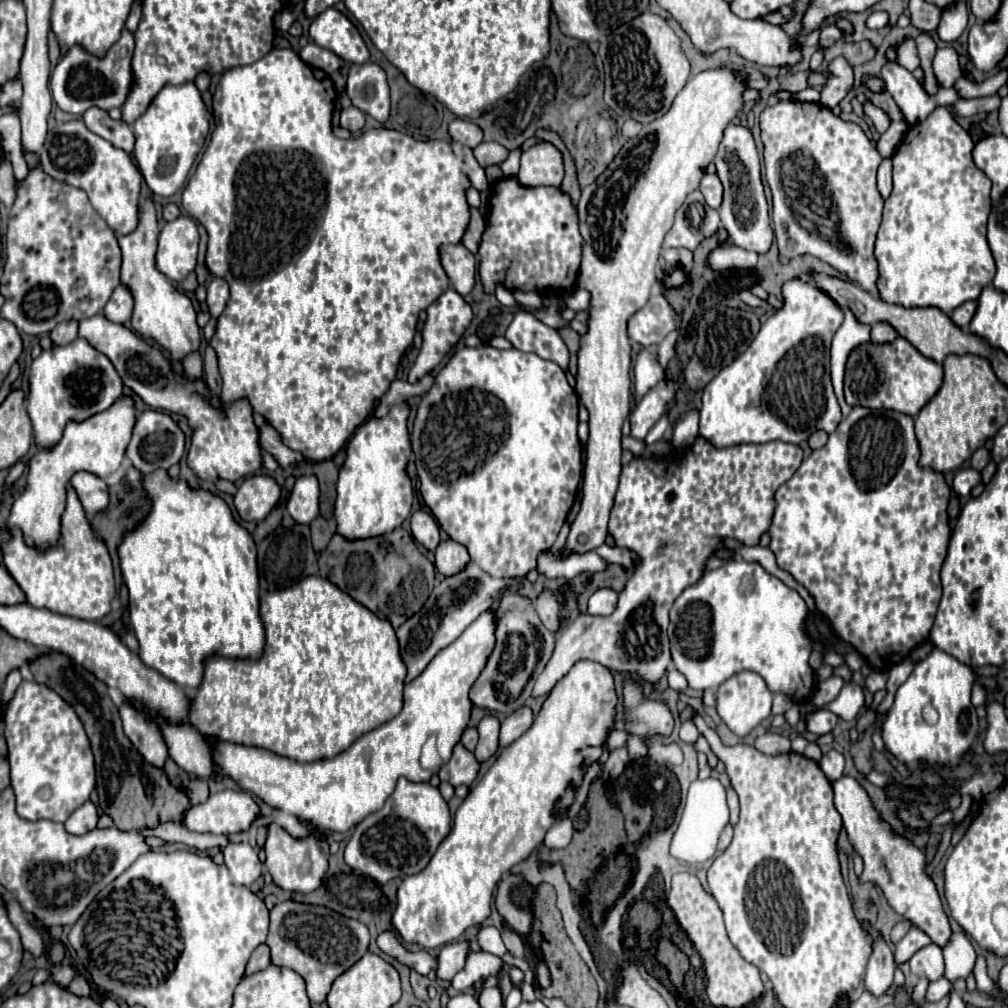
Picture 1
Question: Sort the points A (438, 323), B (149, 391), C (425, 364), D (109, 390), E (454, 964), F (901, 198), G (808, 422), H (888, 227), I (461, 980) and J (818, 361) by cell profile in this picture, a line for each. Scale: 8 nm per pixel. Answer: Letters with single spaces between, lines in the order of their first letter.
A C
B
D
E
F H
G J
I

